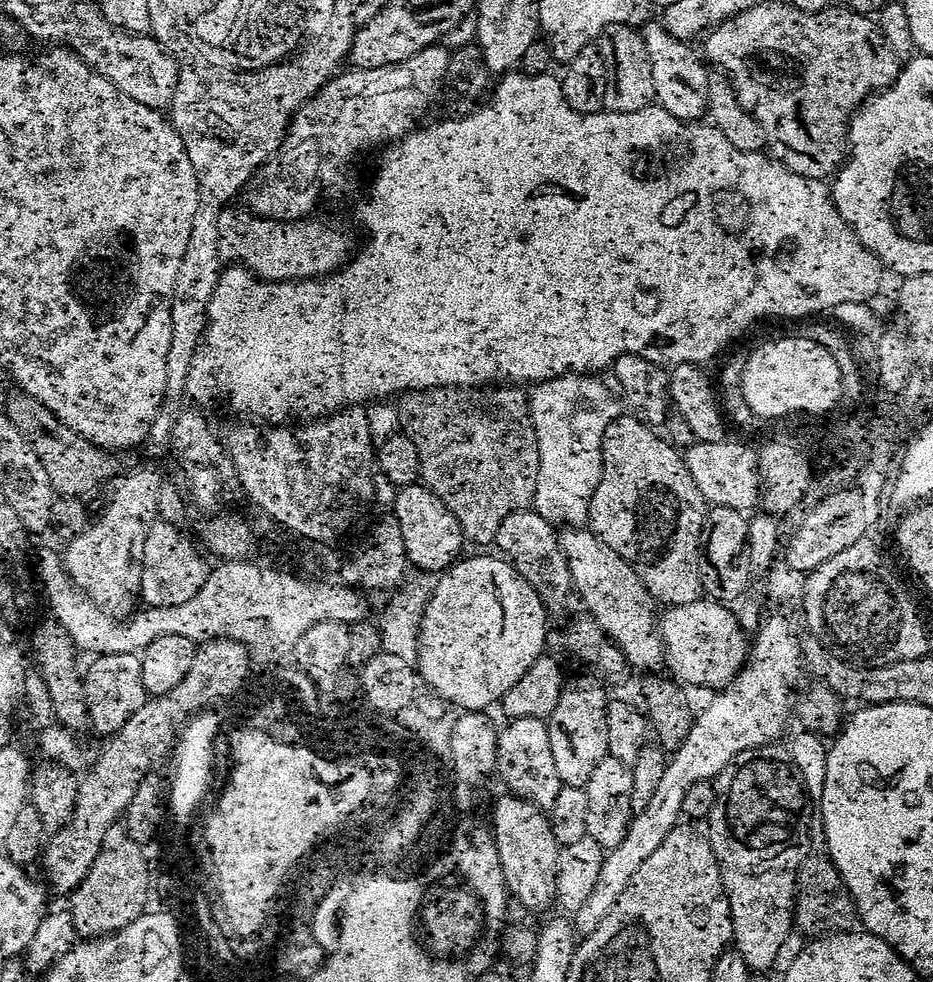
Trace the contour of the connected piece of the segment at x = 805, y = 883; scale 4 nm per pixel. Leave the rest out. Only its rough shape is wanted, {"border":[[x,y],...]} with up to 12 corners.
{"border":[[827,855],[796,872],[794,924],[808,938],[857,927],[856,899]]}

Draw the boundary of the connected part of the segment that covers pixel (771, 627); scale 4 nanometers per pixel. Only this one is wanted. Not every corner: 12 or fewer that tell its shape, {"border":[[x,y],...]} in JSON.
{"border":[[776,614],[693,717],[575,912],[587,934],[666,834],[684,794],[785,726],[801,637]]}

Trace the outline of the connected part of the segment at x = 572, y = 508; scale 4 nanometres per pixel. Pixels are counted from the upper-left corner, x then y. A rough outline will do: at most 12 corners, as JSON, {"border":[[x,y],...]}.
{"border":[[596,376],[531,385],[534,510],[587,521],[606,426],[622,412]]}

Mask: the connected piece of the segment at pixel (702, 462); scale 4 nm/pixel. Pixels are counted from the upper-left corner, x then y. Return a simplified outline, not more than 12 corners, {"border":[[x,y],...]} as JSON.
{"border":[[695,441],[682,459],[705,503],[759,503],[756,450]]}

